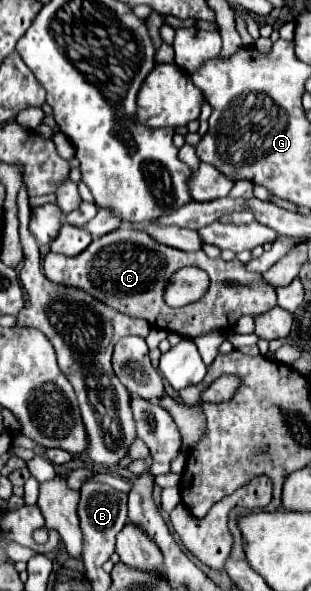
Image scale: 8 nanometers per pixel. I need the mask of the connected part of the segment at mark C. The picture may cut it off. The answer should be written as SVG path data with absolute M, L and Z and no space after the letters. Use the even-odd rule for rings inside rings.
M119 228L115 232L109 232L103 238L93 240L77 256L63 256L63 254L55 254L55 252L47 252L45 258L43 258L43 270L45 270L45 276L49 280L55 280L55 282L67 284L67 286L75 286L75 288L83 288L89 296L95 296L95 300L101 300L103 304L107 304L107 306L111 306L111 308L115 308L115 310L119 310L127 316L147 320L151 324L151 328L177 332L183 338L195 338L195 336L201 336L201 334L211 332L211 330L223 330L223 332L231 330L235 326L235 322L239 320L239 316L243 316L243 314L255 316L255 314L267 312L267 310L277 306L275 304L275 290L261 280L261 274L247 272L243 268L243 262L239 262L237 258L227 262L223 258L209 258L203 250L185 252L185 250L179 250L179 248L171 248L171 246L165 246L165 244L151 240L145 232L133 230L133 228ZM179 266L199 266L199 268L203 268L205 272L209 272L211 286L199 302L193 302L193 304L183 306L183 308L169 308L163 300L163 288L167 286L171 274Z

